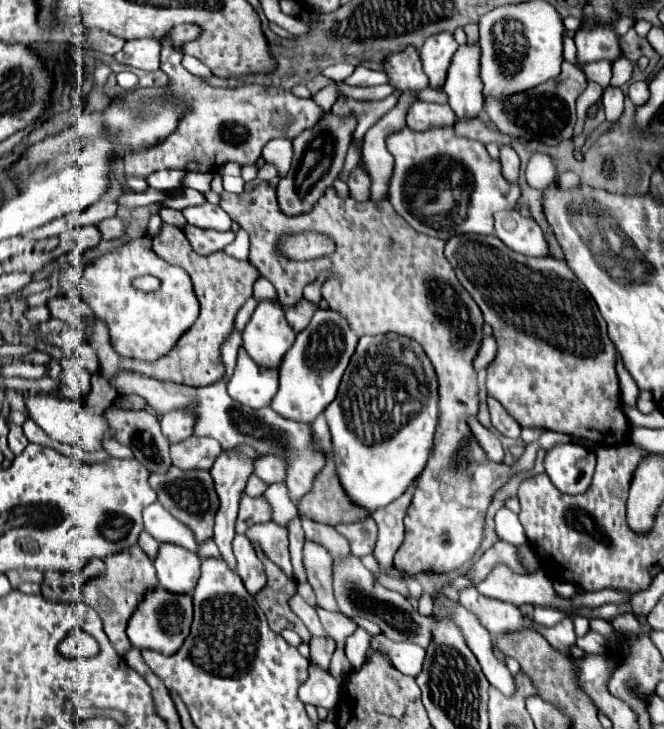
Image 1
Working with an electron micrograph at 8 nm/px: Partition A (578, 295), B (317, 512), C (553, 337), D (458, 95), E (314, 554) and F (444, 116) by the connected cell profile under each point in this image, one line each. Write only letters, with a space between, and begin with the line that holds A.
A C
B
D
E
F

